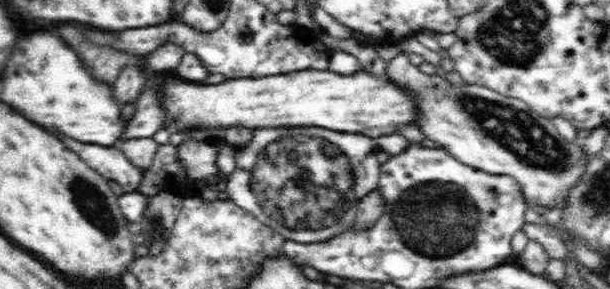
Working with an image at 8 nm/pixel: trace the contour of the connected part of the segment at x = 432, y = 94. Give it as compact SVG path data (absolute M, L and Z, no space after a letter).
M401 52L387 67L387 77L417 95L421 115L417 127L457 160L493 175L510 175L521 186L530 206L563 207L567 191L583 177L587 159L582 142L567 142L552 120L534 112L525 101L507 97L489 87L456 86L437 75L425 75Z

